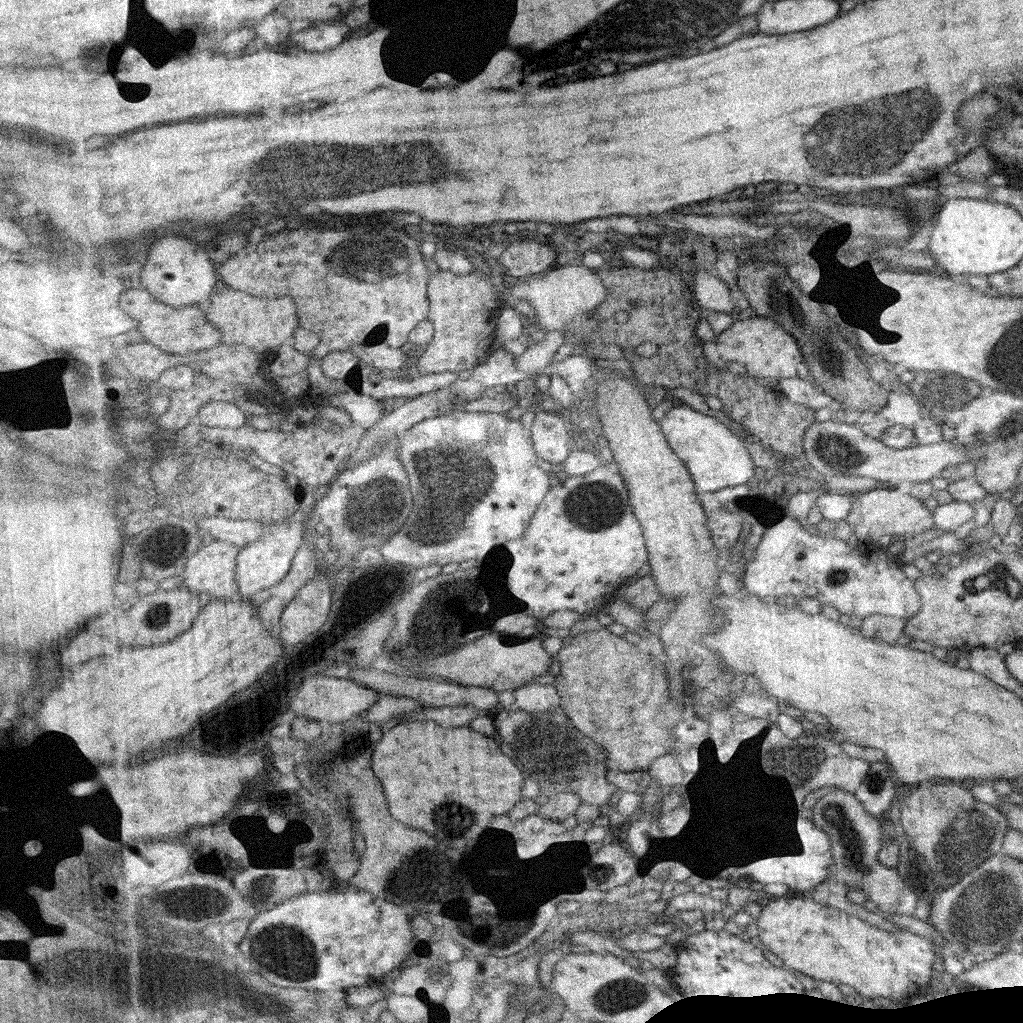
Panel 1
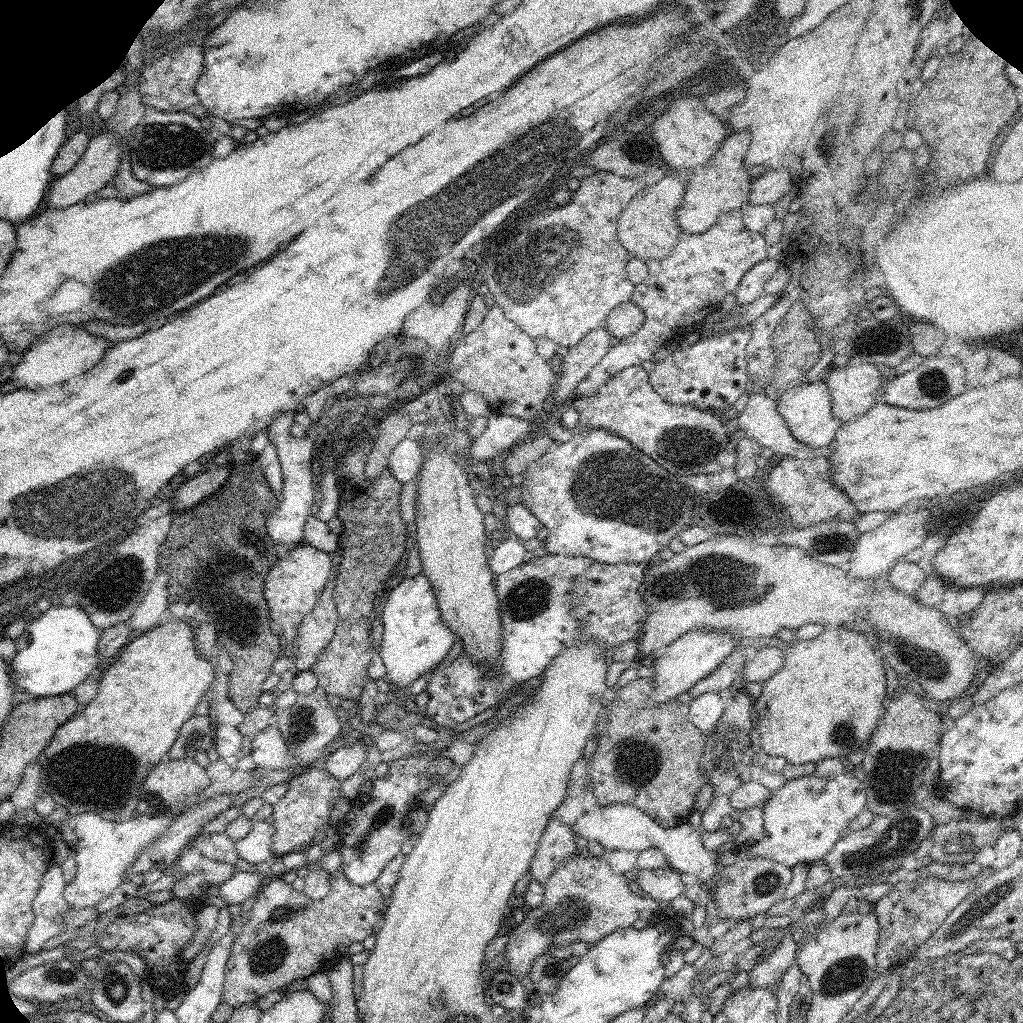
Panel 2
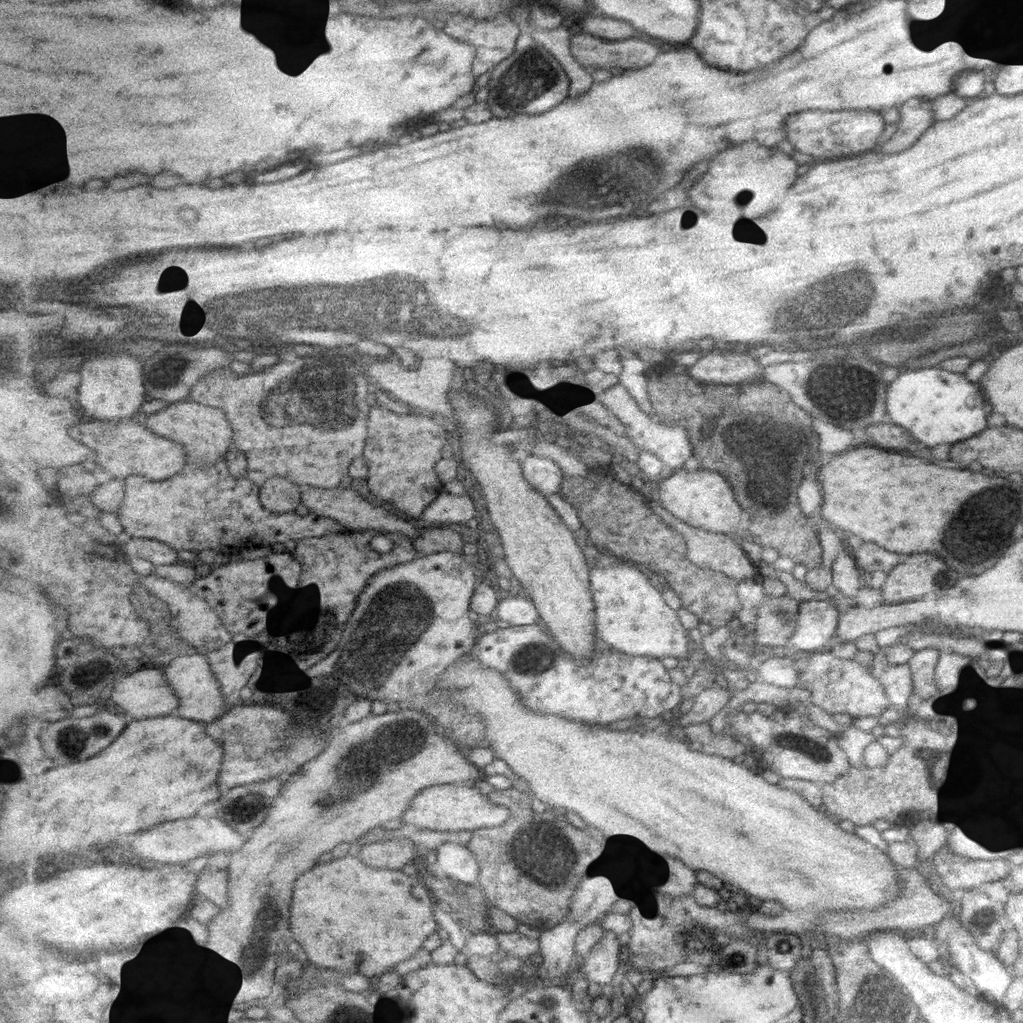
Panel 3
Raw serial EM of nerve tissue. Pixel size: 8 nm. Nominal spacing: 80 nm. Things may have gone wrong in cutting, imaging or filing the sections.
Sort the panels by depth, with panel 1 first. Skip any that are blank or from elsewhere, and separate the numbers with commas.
1, 2, 3

